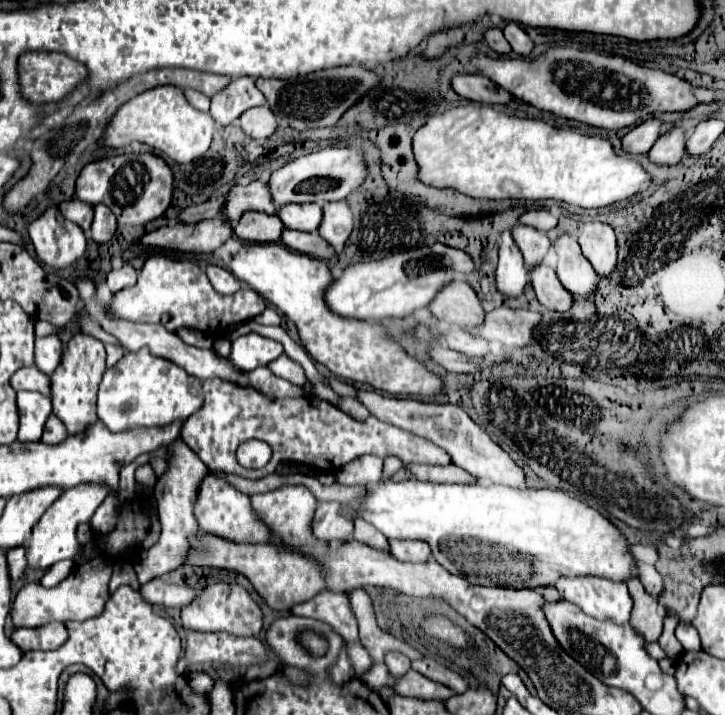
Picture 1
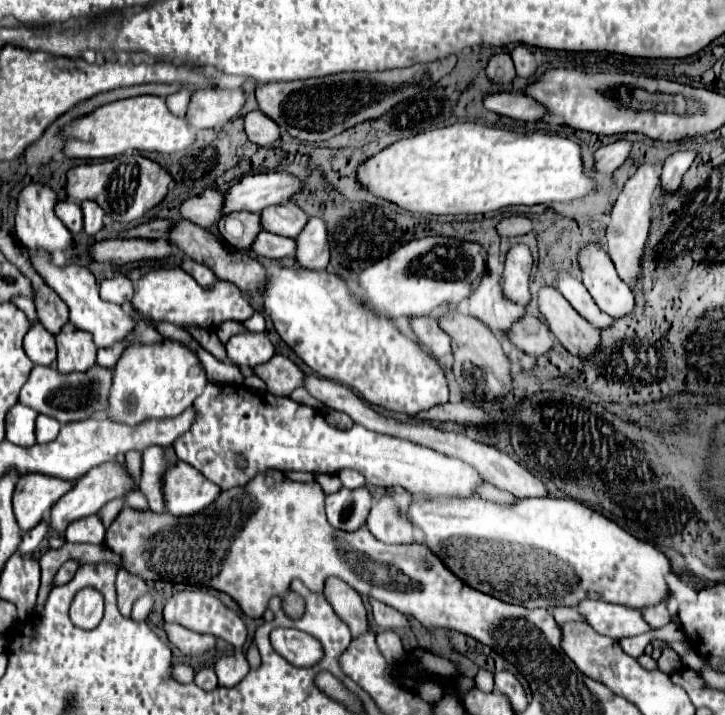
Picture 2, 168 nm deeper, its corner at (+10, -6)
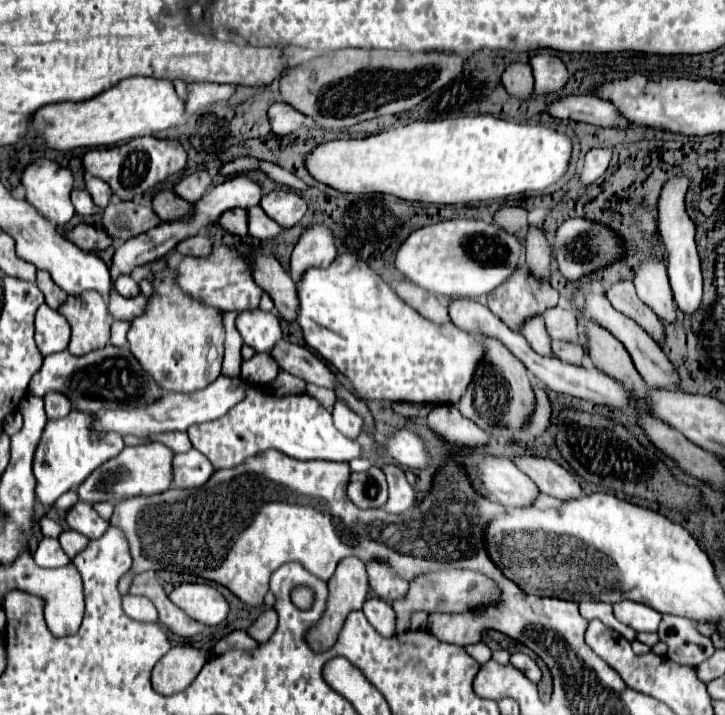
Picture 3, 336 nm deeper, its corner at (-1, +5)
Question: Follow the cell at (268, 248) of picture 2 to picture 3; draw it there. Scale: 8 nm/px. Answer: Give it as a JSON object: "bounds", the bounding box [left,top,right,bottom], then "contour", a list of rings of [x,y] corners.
{"bounds":[249,205,285,241],"contour":[[[255,205],[255,209],[249,209],[249,235],[265,241],[265,239],[275,239],[283,233],[285,229],[281,225],[277,225],[271,217],[265,215],[265,211]]]}

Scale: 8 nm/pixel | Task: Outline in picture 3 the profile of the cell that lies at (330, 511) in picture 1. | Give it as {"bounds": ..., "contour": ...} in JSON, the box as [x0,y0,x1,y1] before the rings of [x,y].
{"bounds":[347,467,387,509],"contour":[[[371,467],[365,473],[351,473],[347,495],[359,509],[377,509],[387,503],[385,473],[379,467]]]}

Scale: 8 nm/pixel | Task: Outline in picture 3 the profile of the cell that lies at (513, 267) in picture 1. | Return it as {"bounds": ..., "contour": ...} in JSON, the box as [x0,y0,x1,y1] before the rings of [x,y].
{"bounds":[519,315,553,357],"contour":[[[533,315],[529,319],[523,321],[519,333],[527,339],[527,343],[539,353],[539,355],[547,355],[547,357],[553,357],[551,353],[551,339],[547,337],[547,331],[545,331],[545,325],[543,325],[543,317],[541,315]]]}

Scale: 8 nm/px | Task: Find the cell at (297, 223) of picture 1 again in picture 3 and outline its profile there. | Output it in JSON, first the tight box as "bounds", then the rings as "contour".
{"bounds":[259,189,307,229],"contour":[[[289,189],[267,193],[259,205],[271,219],[275,219],[285,229],[297,225],[307,211],[307,201],[299,193]]]}

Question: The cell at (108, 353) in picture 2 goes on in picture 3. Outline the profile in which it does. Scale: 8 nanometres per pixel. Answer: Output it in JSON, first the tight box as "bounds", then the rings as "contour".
{"bounds":[111,321,131,347],"contour":[[[113,321],[111,325],[111,345],[115,347],[127,347],[127,331],[131,323],[129,321]]]}

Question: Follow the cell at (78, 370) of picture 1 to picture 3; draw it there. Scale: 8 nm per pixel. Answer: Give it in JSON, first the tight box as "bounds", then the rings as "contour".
{"bounds":[59,293,111,355],"contour":[[[83,293],[83,297],[69,297],[59,313],[71,325],[69,351],[73,355],[85,355],[95,349],[103,349],[109,341],[111,317],[107,315],[107,303],[99,293]]]}

